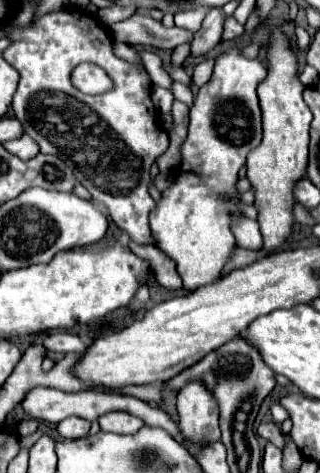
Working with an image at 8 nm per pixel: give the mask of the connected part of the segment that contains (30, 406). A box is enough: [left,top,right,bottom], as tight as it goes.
[21,386,181,442]

